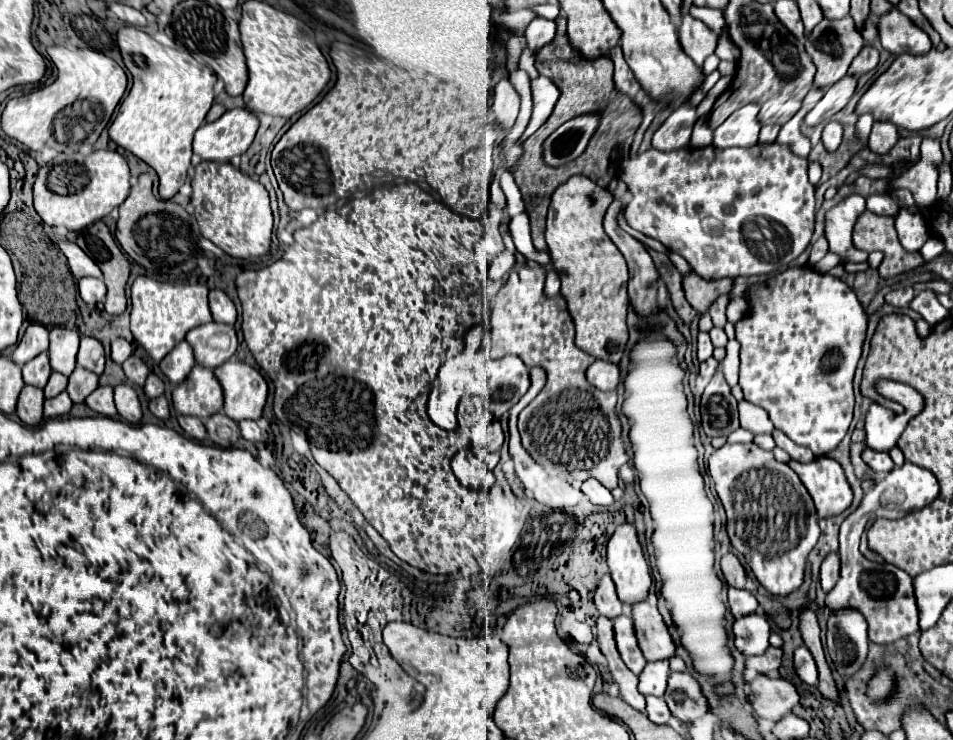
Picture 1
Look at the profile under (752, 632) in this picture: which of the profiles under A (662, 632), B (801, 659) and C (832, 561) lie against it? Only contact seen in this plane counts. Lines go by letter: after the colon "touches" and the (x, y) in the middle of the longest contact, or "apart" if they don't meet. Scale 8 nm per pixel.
A: apart
B: apart
C: apart

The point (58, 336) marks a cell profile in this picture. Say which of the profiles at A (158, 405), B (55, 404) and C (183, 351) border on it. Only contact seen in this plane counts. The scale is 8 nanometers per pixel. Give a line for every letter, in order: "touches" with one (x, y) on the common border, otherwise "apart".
A: apart
B: apart
C: apart

